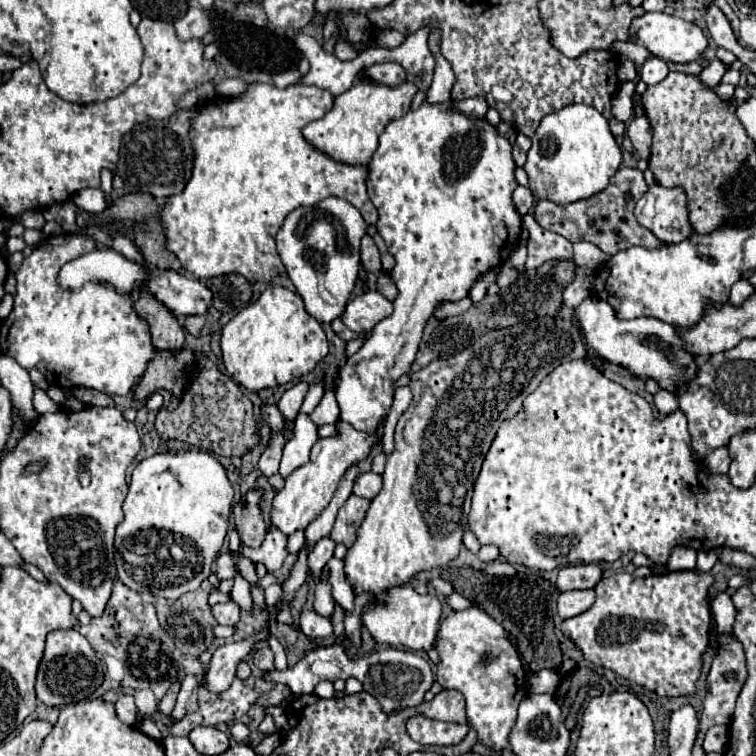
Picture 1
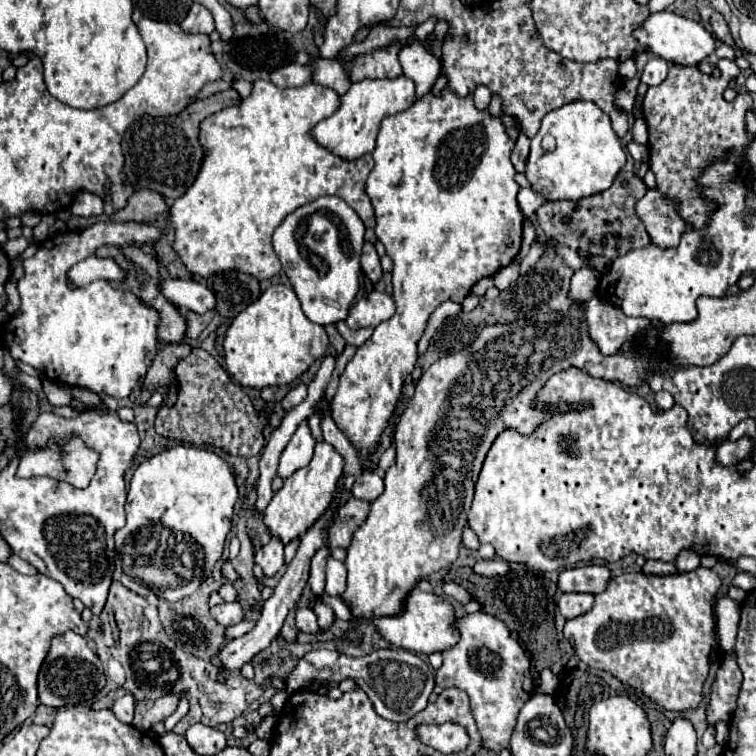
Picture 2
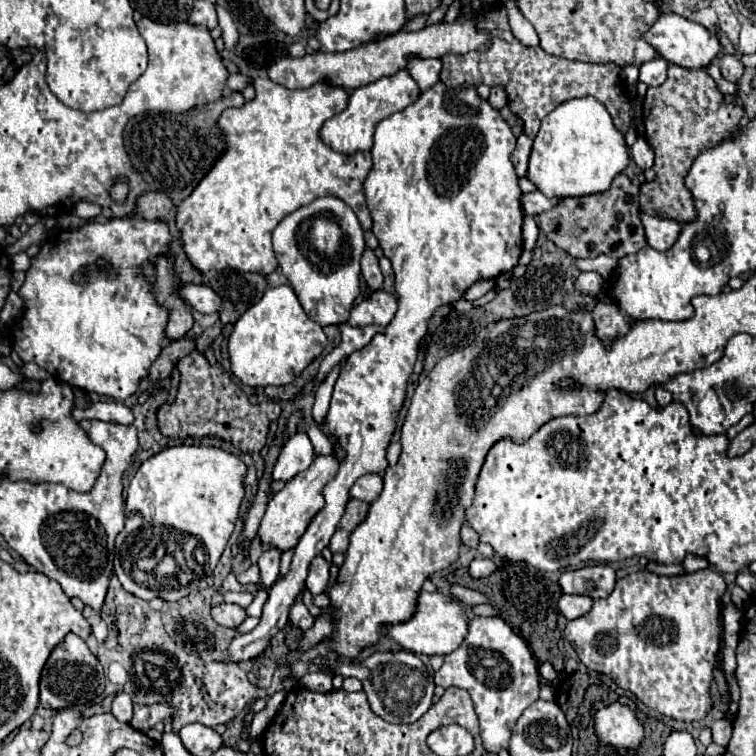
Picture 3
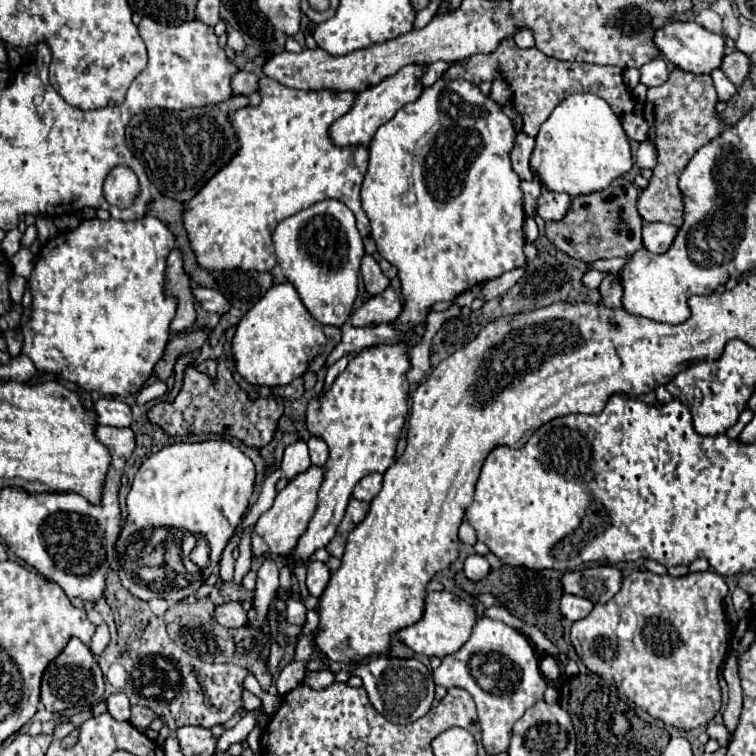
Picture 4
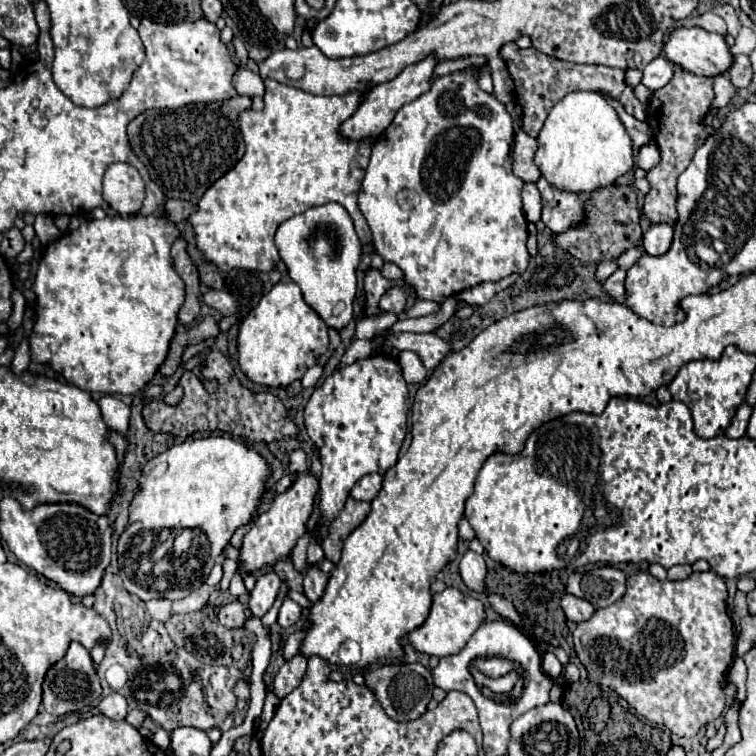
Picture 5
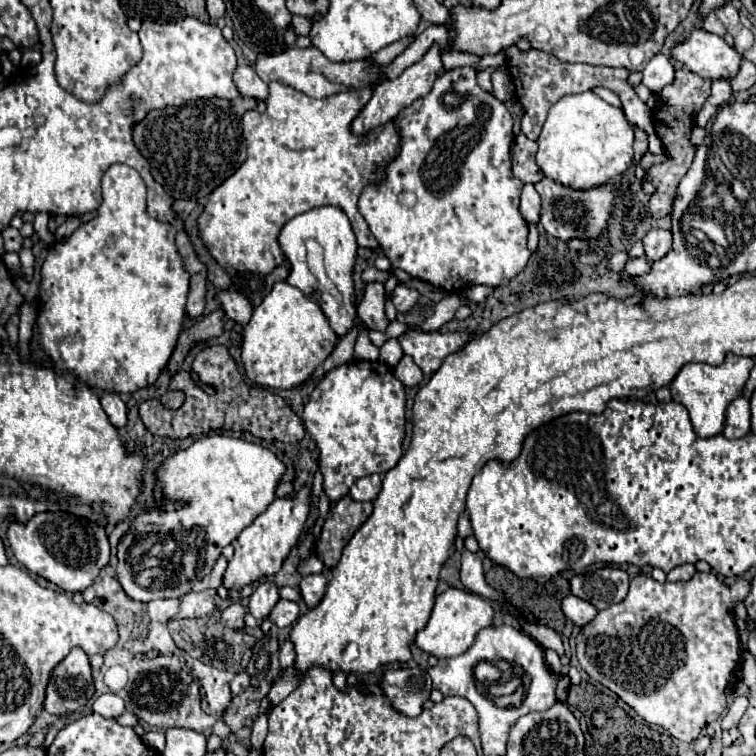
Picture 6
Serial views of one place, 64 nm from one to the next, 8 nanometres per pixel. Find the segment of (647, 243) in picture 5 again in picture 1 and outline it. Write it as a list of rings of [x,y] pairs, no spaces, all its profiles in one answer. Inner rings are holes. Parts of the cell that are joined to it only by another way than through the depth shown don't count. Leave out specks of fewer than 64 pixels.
[[[660,184],[650,186],[650,190],[636,202],[634,216],[666,244],[678,244],[692,234],[682,188],[664,188]],[[648,196],[654,198],[648,200]]]

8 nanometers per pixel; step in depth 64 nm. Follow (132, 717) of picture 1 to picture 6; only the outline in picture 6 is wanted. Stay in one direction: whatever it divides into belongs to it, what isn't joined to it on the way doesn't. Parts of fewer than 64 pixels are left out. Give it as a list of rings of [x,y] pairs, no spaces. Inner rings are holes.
[[[112,692],[102,694],[94,702],[94,712],[104,716],[104,718],[118,718],[124,712],[124,700],[118,694],[112,694]]]

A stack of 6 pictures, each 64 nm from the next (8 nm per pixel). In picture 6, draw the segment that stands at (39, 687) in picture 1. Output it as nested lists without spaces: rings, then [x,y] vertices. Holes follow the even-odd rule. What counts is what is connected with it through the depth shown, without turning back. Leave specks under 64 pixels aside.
[[[72,648],[70,654],[52,670],[44,710],[56,716],[72,714],[86,706],[94,696],[94,680],[88,656],[82,648]]]

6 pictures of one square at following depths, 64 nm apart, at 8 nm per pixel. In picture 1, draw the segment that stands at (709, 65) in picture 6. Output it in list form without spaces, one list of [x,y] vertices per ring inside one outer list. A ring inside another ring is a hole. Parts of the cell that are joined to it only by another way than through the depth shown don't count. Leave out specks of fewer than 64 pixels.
[[[646,12],[634,18],[630,24],[630,42],[644,46],[650,54],[666,62],[682,62],[682,64],[698,60],[708,46],[708,38],[702,34],[700,26],[696,26],[694,22],[686,22],[682,18],[674,18],[664,12]]]

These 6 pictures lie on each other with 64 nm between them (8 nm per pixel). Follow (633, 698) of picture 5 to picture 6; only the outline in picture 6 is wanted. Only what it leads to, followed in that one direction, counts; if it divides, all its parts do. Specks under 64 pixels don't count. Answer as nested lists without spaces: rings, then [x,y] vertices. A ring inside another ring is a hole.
[[[696,572],[686,582],[662,584],[646,574],[638,574],[630,580],[628,596],[622,602],[600,610],[592,622],[580,628],[576,636],[578,662],[592,680],[616,692],[648,724],[662,726],[674,738],[692,742],[702,728],[716,722],[726,708],[726,688],[734,680],[732,672],[740,664],[740,640],[732,608],[746,598],[748,592],[750,582],[746,578],[738,578],[736,584],[726,586],[714,572]]]

